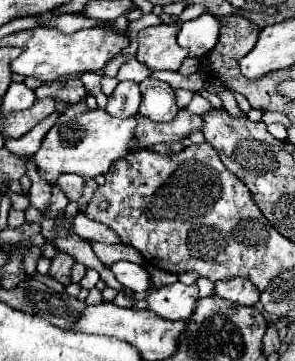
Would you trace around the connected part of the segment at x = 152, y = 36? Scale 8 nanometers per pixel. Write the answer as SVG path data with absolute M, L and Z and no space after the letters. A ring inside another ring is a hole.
M161 23L157 27L147 27L139 31L139 49L137 59L145 63L149 69L165 69L165 71L179 71L183 59L189 51L177 45L177 23Z

